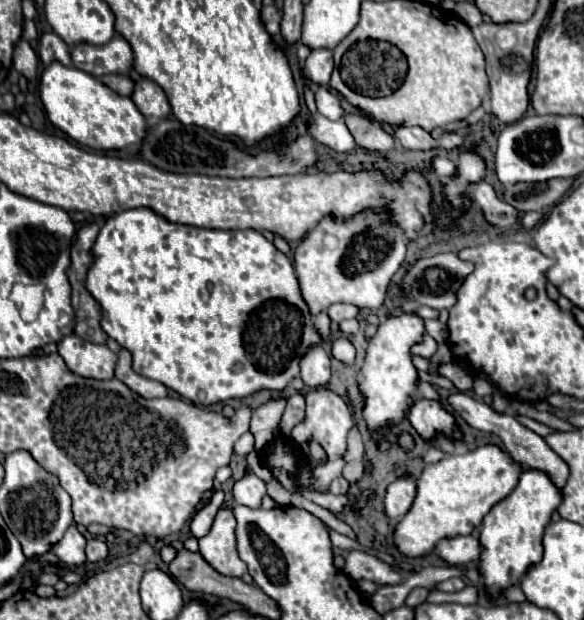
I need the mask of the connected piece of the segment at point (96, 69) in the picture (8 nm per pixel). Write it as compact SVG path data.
M114 35L106 45L78 43L70 49L70 57L74 67L94 77L102 77L108 73L126 75L132 67L132 49L122 35Z

